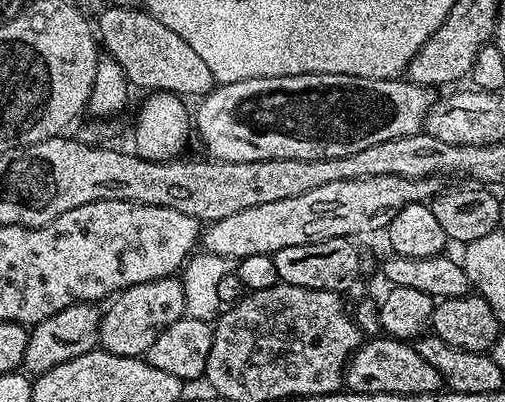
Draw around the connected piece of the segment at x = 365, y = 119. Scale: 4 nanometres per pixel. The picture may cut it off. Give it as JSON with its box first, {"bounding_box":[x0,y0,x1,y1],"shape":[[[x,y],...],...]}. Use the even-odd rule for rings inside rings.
{"bounding_box":[192,73,436,161],"shape":[[[324,73],[323,75],[285,75],[256,77],[215,86],[209,95],[201,96],[198,112],[192,115],[196,139],[202,142],[207,156],[220,161],[268,161],[269,159],[331,159],[360,153],[380,141],[419,134],[425,128],[426,114],[436,102],[429,87],[411,83],[409,78],[373,79],[359,75]]]}

